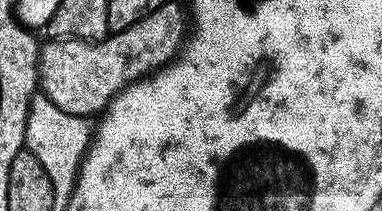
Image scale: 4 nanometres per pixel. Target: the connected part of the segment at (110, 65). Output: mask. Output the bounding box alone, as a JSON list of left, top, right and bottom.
[38,35,134,118]

